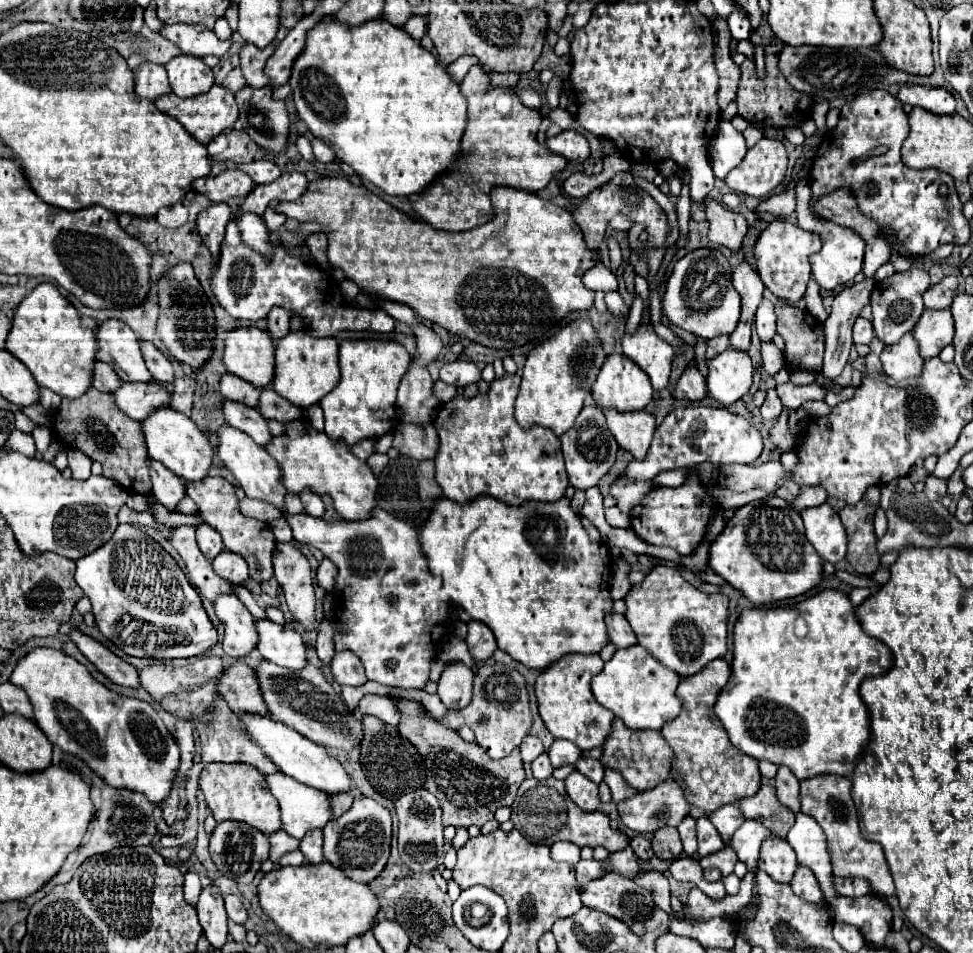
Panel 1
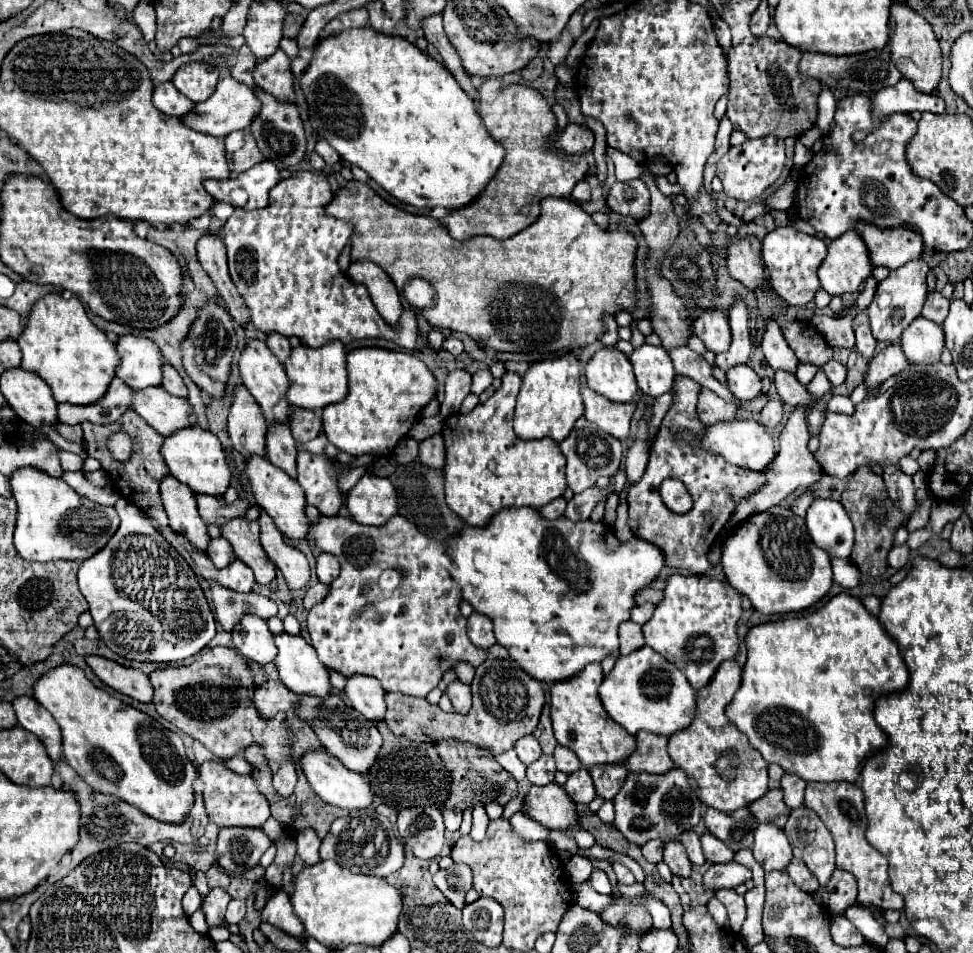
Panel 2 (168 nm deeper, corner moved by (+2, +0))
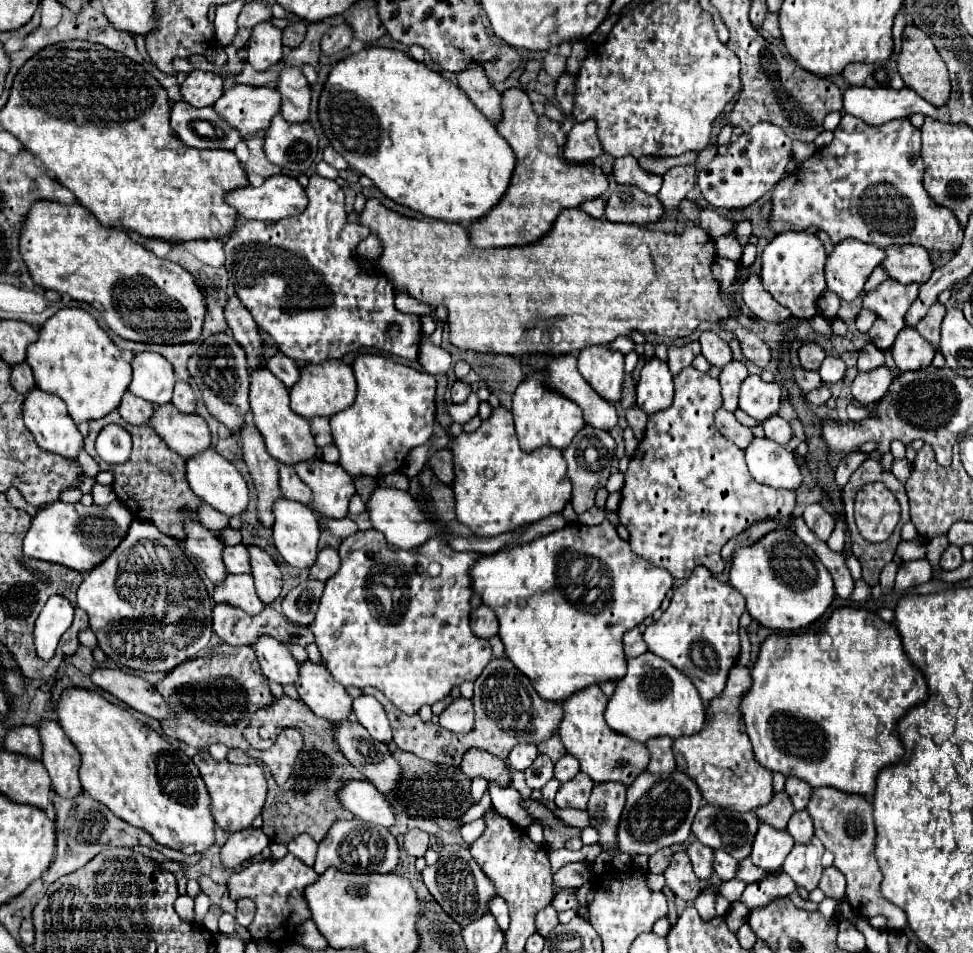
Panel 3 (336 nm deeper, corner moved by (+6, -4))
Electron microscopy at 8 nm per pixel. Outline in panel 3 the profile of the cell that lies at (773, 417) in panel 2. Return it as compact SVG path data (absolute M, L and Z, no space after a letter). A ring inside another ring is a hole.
M774 415L772 419L766 419L766 421L762 423L762 427L764 427L766 437L772 439L772 441L776 441L776 443L780 443L780 445L786 445L786 443L792 439L790 423L784 421L784 419L778 417L778 415Z

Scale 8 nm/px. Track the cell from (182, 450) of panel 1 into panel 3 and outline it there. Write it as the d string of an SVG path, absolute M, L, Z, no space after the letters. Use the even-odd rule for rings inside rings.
M208 449L204 455L198 455L196 459L188 461L188 483L192 485L192 491L214 509L222 511L228 517L242 515L248 509L250 503L250 491L246 479L240 475L240 471L226 461L222 455L216 453L216 449Z

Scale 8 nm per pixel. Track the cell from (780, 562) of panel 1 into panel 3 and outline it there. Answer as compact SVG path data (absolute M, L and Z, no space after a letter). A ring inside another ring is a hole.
M772 531L752 547L740 547L732 559L730 585L746 597L752 619L774 631L798 631L824 615L834 601L828 569L794 531Z

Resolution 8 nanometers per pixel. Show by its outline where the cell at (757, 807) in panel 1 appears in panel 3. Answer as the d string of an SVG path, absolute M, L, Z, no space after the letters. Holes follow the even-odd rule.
M784 791L776 793L774 799L768 805L762 805L762 807L756 809L758 819L772 825L772 827L776 827L776 829L784 829L788 819L792 817L792 813L794 813L792 801Z

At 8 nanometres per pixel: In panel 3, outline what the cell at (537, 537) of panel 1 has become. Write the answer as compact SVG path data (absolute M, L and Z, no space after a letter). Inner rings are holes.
M604 519L600 525L582 525L582 523L576 523L576 525L566 525L564 529L560 531L554 531L552 535L546 535L546 537L540 537L540 539L534 539L532 543L526 543L526 545L520 545L520 547L504 547L502 551L494 553L494 555L488 555L488 557L480 557L476 561L476 565L472 567L472 591L474 593L480 593L482 595L482 603L492 607L498 621L500 621L500 639L506 647L506 657L524 673L528 675L528 679L532 681L536 693L546 699L546 701L564 701L568 699L570 695L574 695L576 691L584 689L584 687L590 687L594 683L606 683L606 681L620 681L624 679L626 675L626 655L624 655L624 645L622 645L622 637L626 631L634 629L636 625L640 625L646 617L650 617L656 609L660 609L660 603L664 601L668 589L672 587L674 579L672 575L668 575L668 571L664 571L662 567L656 567L652 563L648 563L646 559L640 559L636 553L632 553L632 549L628 547L626 541L622 541L616 533L616 525L610 523L608 519Z

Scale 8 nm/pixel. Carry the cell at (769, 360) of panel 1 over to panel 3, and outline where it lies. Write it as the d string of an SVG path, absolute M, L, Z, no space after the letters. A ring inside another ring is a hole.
M824 385L824 387L820 387L820 391L808 393L808 395L806 395L806 401L812 403L812 405L824 405L830 397L832 397L832 393L830 393L830 389Z

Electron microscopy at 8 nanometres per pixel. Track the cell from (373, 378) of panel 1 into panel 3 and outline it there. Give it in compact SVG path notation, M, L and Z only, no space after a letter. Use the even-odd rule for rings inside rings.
M360 355L354 365L354 375L358 381L358 395L354 405L346 411L330 417L334 445L340 449L340 467L352 477L382 477L388 473L396 473L402 469L412 447L424 445L432 435L436 423L436 379L430 373L416 371L382 355Z

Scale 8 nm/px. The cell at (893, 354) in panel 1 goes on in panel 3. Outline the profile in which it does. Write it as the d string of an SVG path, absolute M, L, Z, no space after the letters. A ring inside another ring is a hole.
M878 367L876 371L858 373L858 377L852 383L852 397L862 403L870 405L884 397L892 383L892 371L888 367Z

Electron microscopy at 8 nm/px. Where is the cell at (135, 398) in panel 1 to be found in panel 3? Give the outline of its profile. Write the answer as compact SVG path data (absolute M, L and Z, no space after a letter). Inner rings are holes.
M172 403L156 405L150 425L168 447L184 459L192 459L212 447L212 435L206 421L200 415L180 415Z

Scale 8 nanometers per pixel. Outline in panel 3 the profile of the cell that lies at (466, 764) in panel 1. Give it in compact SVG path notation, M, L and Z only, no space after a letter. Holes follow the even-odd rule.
M470 749L462 763L460 763L460 769L470 777L484 777L486 781L494 781L494 783L500 783L500 785L510 785L510 771L508 771L508 765L506 761L502 759L496 759L494 755L486 753L486 751L480 751L480 749Z

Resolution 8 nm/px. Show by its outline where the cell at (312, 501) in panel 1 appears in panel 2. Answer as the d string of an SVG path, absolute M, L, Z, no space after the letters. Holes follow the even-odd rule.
M308 451L298 453L298 483L306 493L306 503L318 507L322 515L336 515L342 507L342 495L336 487L336 473L330 461Z

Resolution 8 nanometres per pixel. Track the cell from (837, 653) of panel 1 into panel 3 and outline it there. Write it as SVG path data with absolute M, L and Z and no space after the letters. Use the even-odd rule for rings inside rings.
M840 607L840 609L836 609L832 613L832 617L824 623L819 637L816 633L802 633L802 635L794 635L794 637L770 635L762 643L758 661L752 667L752 679L754 679L752 689L742 699L740 707L742 707L742 717L744 717L744 723L746 723L746 733L748 733L750 741L752 741L752 745L754 745L754 755L756 755L758 763L762 763L770 771L780 771L786 777L798 777L798 779L810 783L812 787L832 787L832 789L838 789L838 791L844 791L844 793L852 793L852 795L874 795L878 773L884 767L898 763L902 759L902 755L904 755L904 745L902 745L902 739L900 739L900 735L896 731L898 721L912 707L916 707L916 705L920 705L920 703L924 703L928 699L926 679L924 679L922 671L906 655L906 651L902 647L900 633L896 631L896 627L892 623L886 623L874 611L854 609L854 607Z

